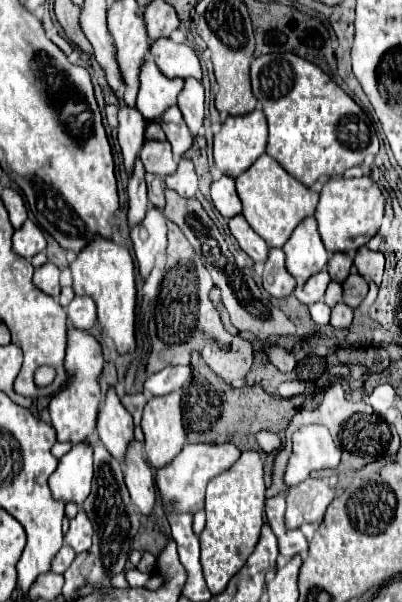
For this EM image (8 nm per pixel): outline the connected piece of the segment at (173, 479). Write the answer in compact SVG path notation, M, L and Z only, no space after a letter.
M187 444L183 450L169 462L169 466L159 468L155 474L155 486L161 496L161 504L167 506L169 502L175 506L175 512L189 512L195 514L205 506L205 486L207 482L221 474L223 470L231 468L239 458L239 450L235 444Z

